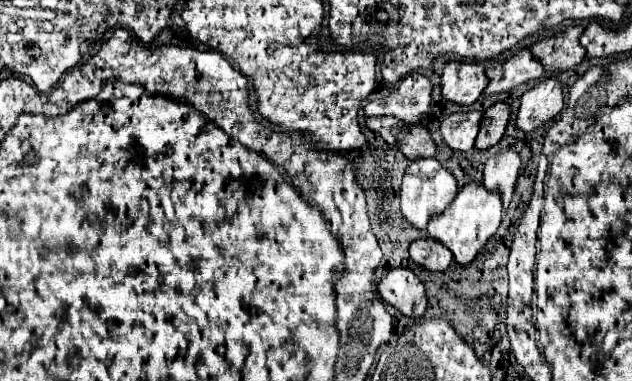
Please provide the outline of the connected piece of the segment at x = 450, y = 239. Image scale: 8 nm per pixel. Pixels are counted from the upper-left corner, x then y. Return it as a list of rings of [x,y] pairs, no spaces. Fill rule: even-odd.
[[[466,184],[456,194],[456,200],[440,216],[430,220],[428,236],[438,240],[440,244],[446,244],[446,248],[454,254],[456,264],[468,266],[482,254],[486,242],[496,234],[500,226],[500,216],[502,216],[502,202],[498,194],[488,192],[482,184]]]

